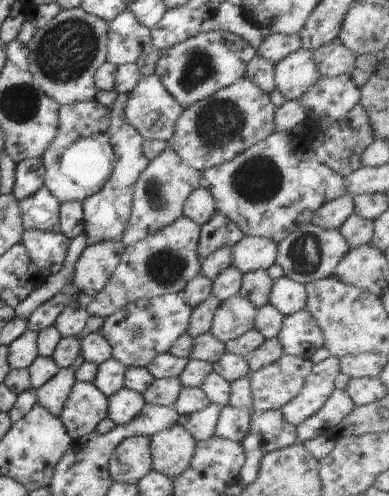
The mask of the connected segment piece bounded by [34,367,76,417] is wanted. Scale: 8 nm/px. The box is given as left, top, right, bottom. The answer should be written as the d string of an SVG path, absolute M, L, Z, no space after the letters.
M72 367L60 369L60 372L57 372L52 380L48 380L44 386L34 389L38 403L48 409L48 412L59 417L76 382L75 374L76 372L72 370Z

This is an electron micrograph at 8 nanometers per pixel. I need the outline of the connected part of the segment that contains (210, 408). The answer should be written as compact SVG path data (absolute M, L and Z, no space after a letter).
M210 404L206 408L189 415L180 415L177 423L192 435L196 442L214 437L215 428L222 407Z

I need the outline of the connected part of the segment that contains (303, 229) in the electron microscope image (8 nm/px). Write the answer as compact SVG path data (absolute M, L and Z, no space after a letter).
M310 222L288 233L288 236L278 243L276 263L290 280L305 285L334 275L336 264L340 262L340 258L348 252L350 247L339 229L324 230Z

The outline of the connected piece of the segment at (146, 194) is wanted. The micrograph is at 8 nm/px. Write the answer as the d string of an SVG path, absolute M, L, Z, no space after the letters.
M170 148L164 149L140 174L134 186L134 196L128 226L124 231L122 242L128 245L144 240L150 232L162 230L183 216L185 200L200 187L200 171L188 166Z

